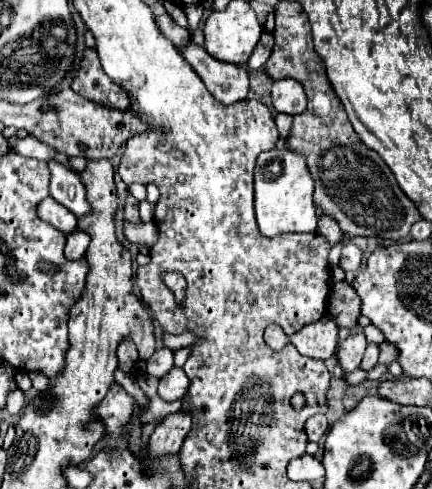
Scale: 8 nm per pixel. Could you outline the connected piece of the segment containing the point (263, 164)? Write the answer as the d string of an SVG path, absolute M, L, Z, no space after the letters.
M270 150L258 156L254 172L256 190L256 220L264 236L272 238L284 232L314 232L316 230L316 206L312 200L314 178L306 170L306 158L294 150Z

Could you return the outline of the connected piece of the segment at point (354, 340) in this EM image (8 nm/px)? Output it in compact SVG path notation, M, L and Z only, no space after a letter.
M358 332L358 334L350 334L344 340L344 344L338 346L338 362L346 372L354 372L356 368L360 368L366 344L368 344L366 336Z

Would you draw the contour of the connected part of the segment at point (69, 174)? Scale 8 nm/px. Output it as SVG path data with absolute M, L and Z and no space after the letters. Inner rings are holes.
M50 160L50 196L66 206L76 218L92 214L90 202L86 200L86 188L80 176L58 160Z

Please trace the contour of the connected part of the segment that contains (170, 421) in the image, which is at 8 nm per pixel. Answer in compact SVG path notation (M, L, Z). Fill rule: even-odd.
M176 412L166 416L156 430L152 432L150 440L148 440L148 456L156 458L156 456L170 456L170 454L178 454L186 434L190 432L190 418L186 412Z

